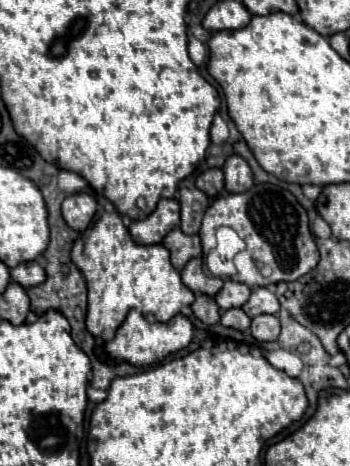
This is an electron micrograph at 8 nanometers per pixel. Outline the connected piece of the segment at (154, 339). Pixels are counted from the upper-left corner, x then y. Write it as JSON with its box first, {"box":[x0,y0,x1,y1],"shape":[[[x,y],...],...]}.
{"box":[106,310,192,366],"shape":[[[132,310],[122,322],[122,326],[118,328],[116,336],[110,342],[106,342],[106,352],[116,360],[124,360],[134,366],[152,366],[156,362],[162,362],[168,354],[186,348],[190,340],[192,340],[192,322],[186,316],[178,314],[166,324],[160,324],[160,322],[150,324],[144,320],[140,312]]]}

